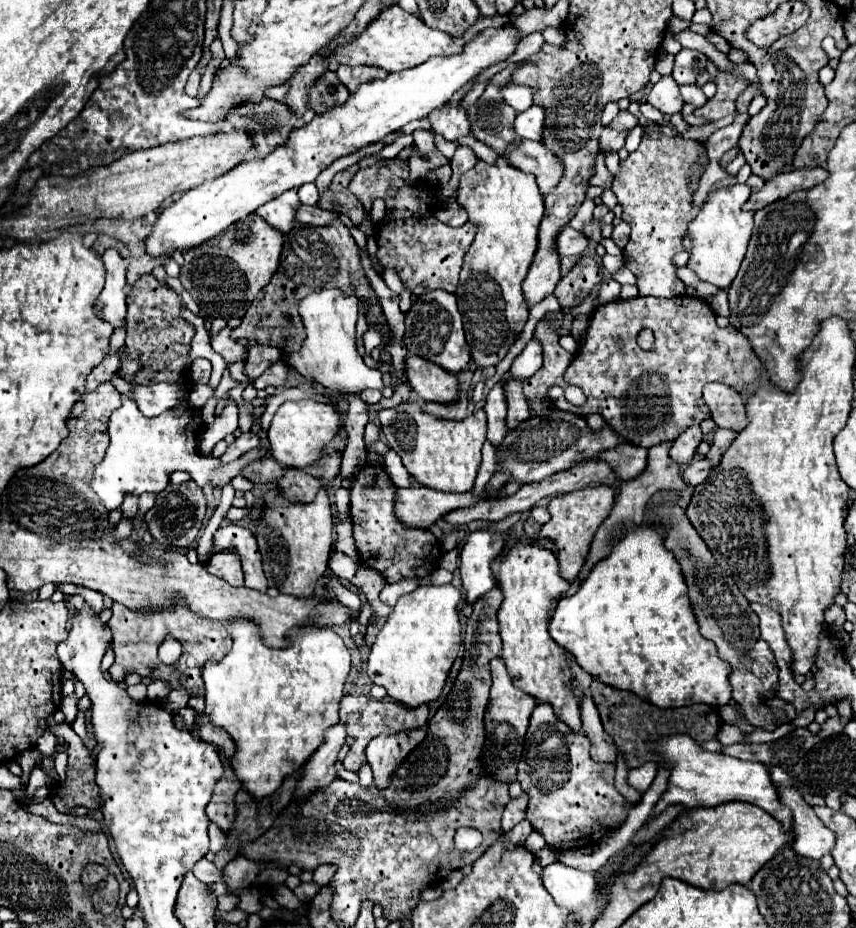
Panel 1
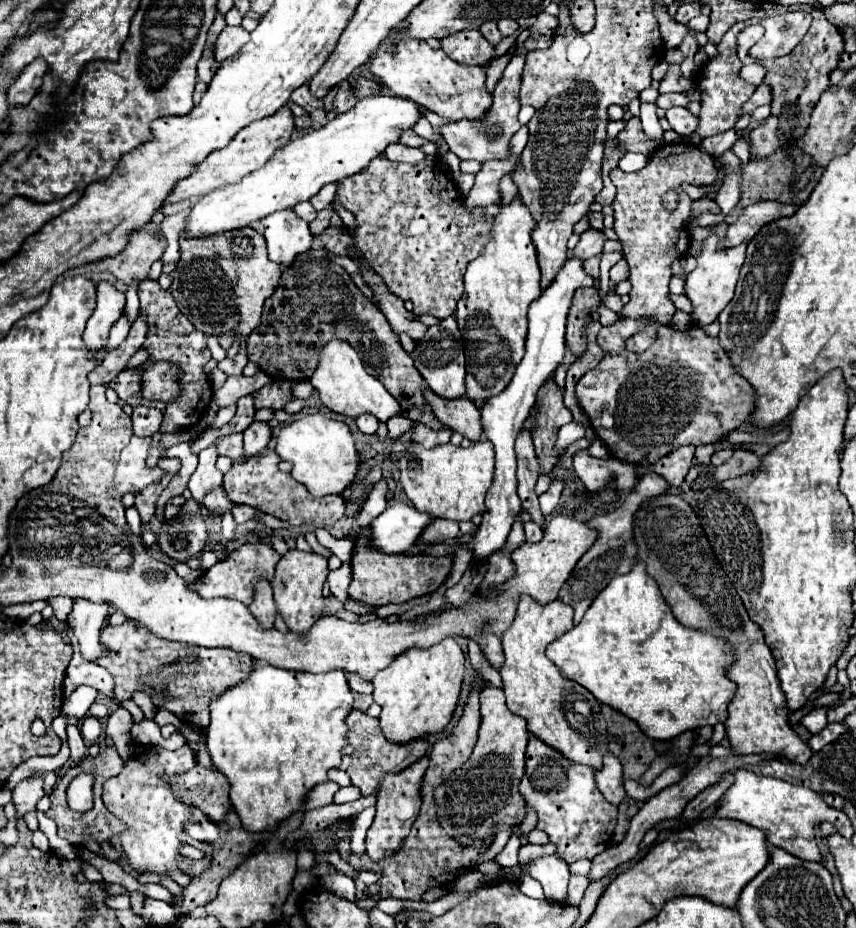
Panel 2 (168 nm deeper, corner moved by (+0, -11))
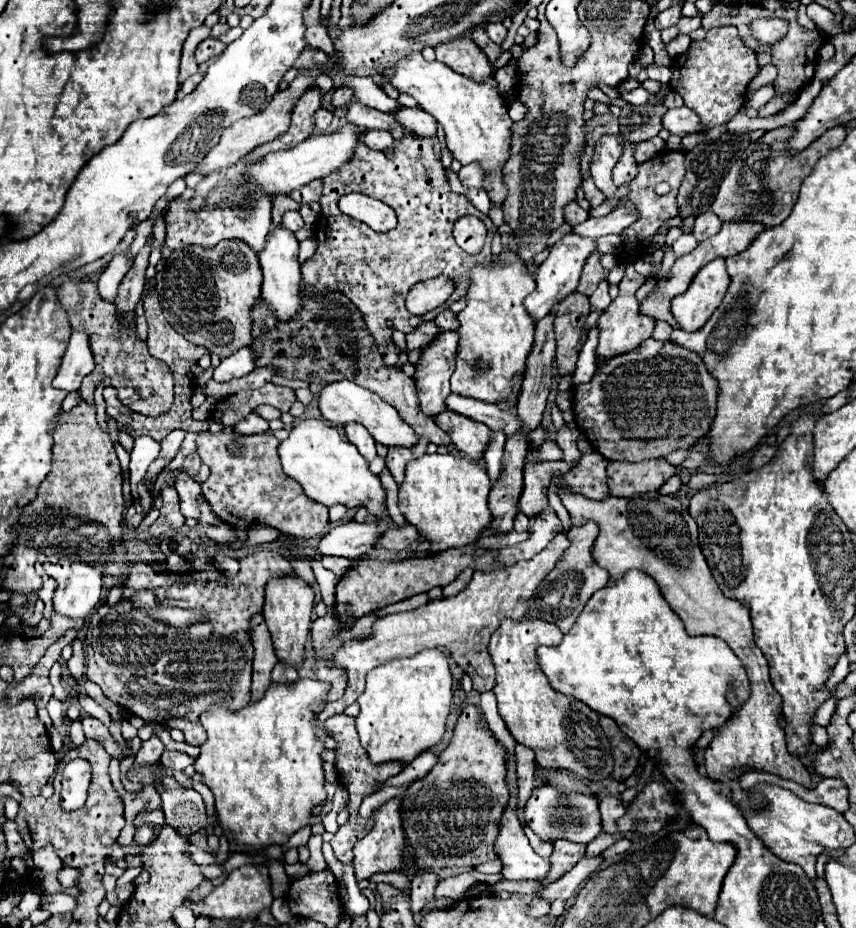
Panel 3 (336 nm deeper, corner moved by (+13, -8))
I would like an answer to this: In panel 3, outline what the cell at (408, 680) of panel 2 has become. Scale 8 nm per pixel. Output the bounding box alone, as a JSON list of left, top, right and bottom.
[356,650,452,766]

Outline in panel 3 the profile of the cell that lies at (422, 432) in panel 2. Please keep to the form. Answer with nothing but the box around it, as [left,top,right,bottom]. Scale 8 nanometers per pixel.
[386,438,428,486]

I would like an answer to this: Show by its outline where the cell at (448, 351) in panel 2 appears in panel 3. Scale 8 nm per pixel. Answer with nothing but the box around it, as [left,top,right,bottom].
[414,332,458,418]

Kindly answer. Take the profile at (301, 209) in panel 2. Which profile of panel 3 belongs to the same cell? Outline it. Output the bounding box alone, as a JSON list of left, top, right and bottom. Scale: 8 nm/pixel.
[282,212,304,232]

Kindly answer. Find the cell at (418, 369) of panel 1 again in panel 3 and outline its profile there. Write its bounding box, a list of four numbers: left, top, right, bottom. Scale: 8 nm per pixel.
[434,412,492,462]

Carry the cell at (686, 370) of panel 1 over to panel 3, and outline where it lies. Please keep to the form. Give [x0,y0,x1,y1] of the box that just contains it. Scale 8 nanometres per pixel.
[574,340,718,462]

